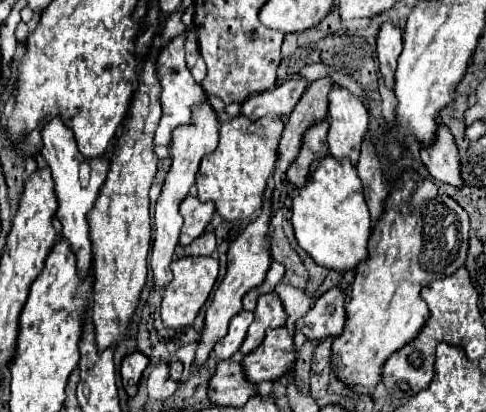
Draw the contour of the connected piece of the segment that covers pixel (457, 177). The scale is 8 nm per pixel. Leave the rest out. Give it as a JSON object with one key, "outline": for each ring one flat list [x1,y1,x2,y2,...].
{"outline":[[443,123,437,129,435,143,431,147,421,149,421,161,435,181,449,183,455,189,465,187,465,181,461,177,461,163,459,163,455,139]]}

